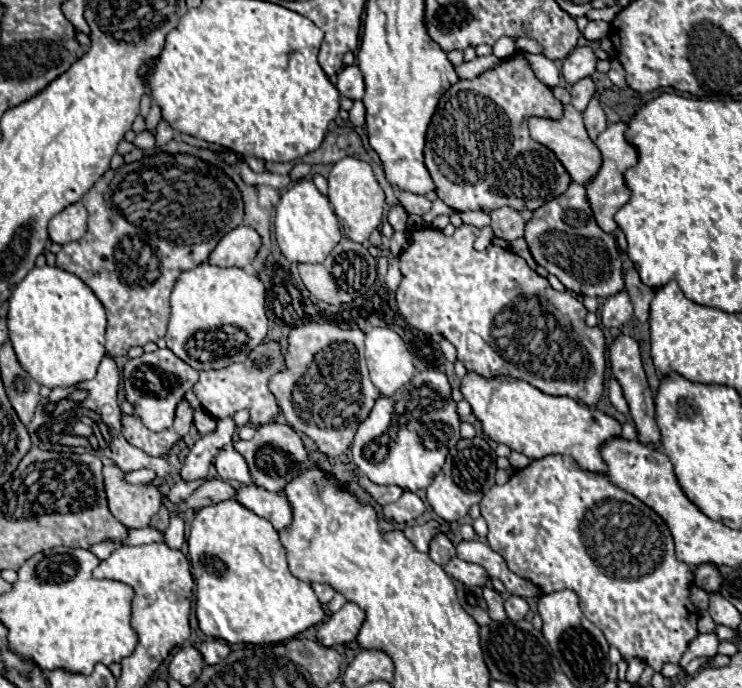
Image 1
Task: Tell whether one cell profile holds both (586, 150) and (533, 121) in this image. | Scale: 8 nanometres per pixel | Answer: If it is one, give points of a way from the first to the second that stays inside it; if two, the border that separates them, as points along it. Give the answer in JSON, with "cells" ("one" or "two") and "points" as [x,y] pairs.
{"cells":"one","points":[[560,137]]}

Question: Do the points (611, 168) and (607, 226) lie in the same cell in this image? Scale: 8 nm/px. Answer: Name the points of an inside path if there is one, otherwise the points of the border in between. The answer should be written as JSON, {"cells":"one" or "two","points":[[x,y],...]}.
{"cells":"one","points":[[593,194]]}

